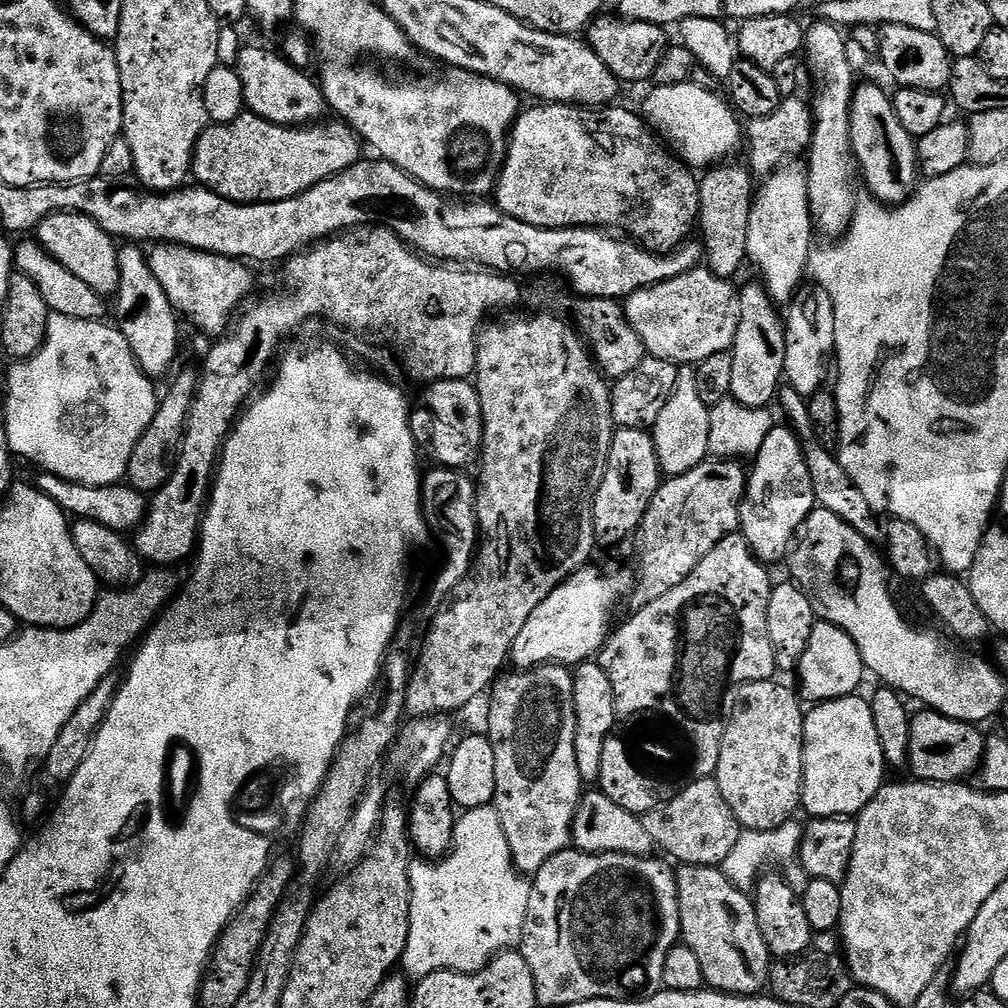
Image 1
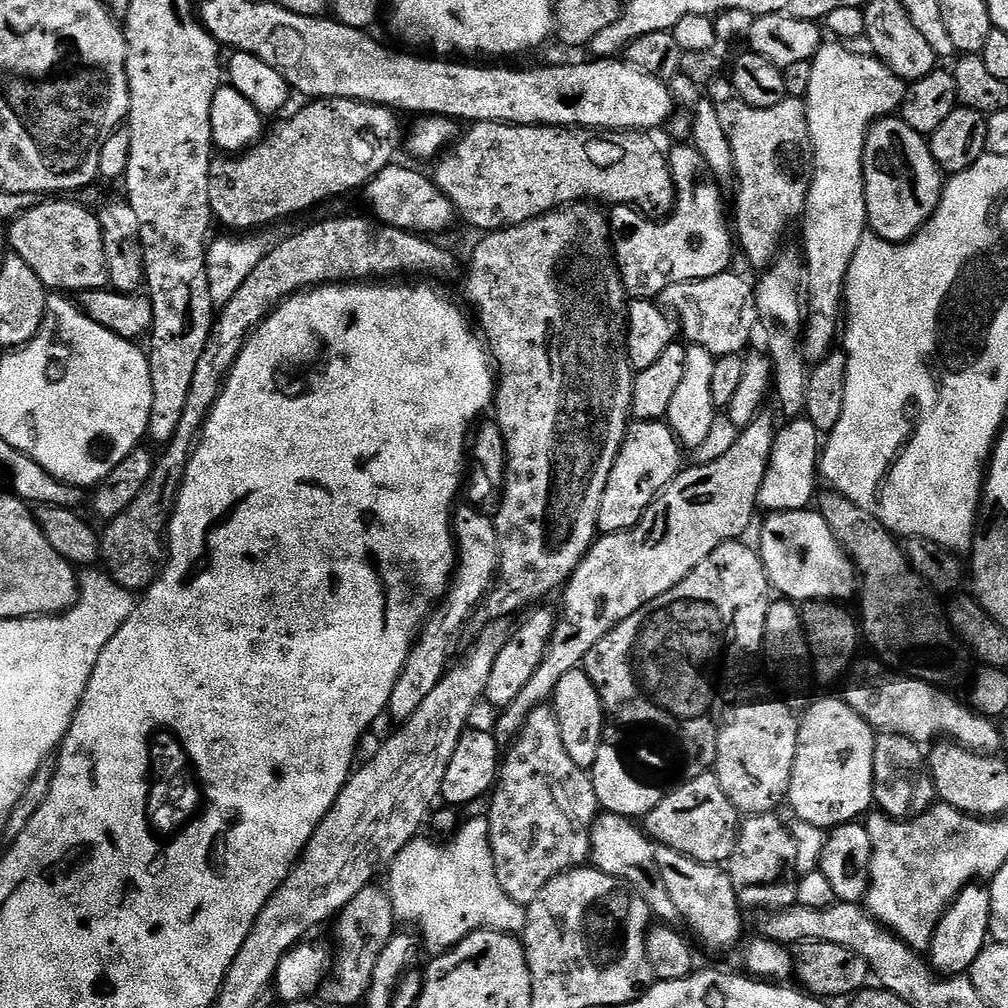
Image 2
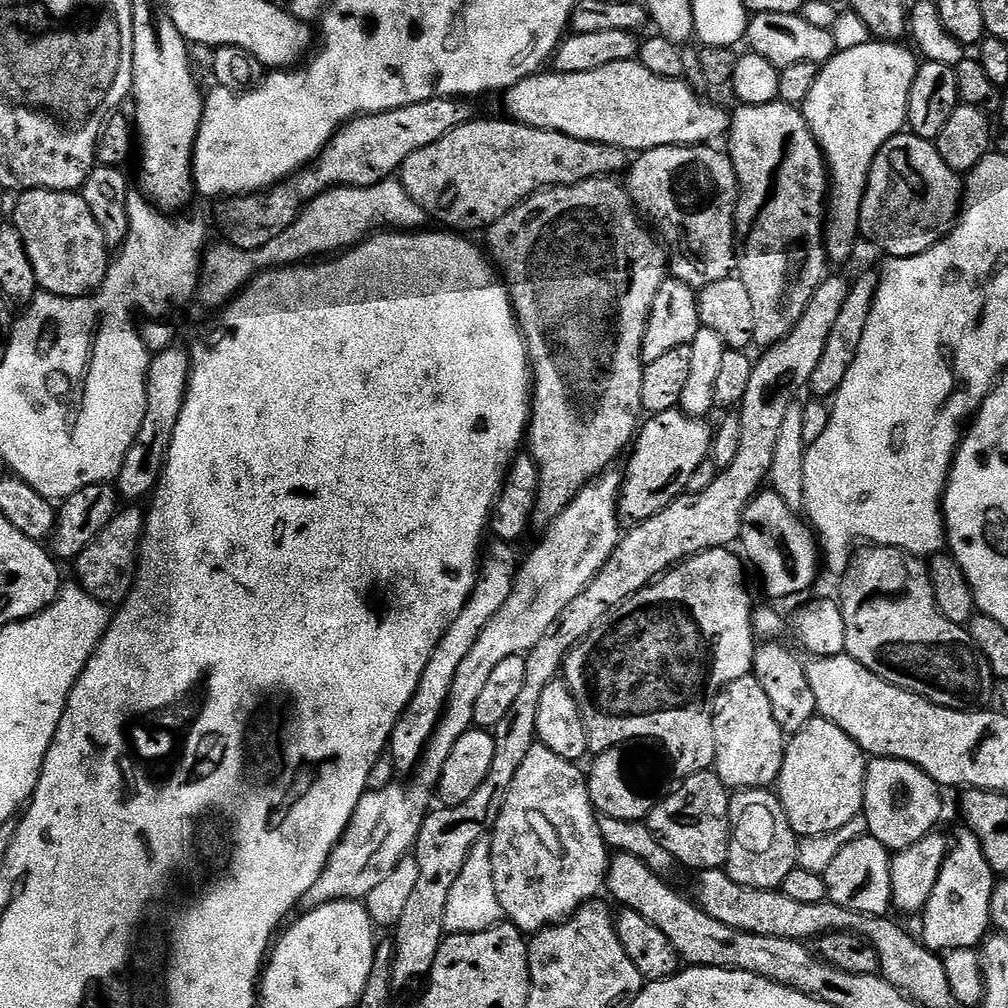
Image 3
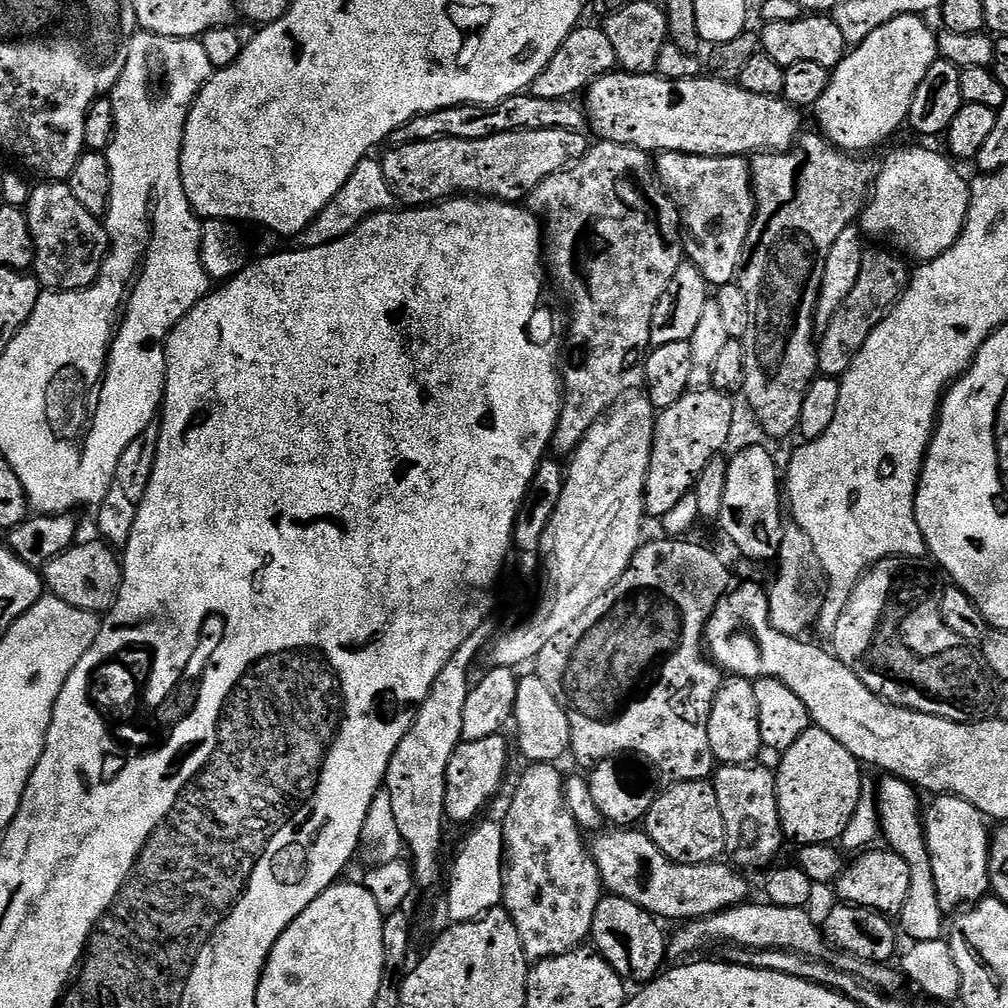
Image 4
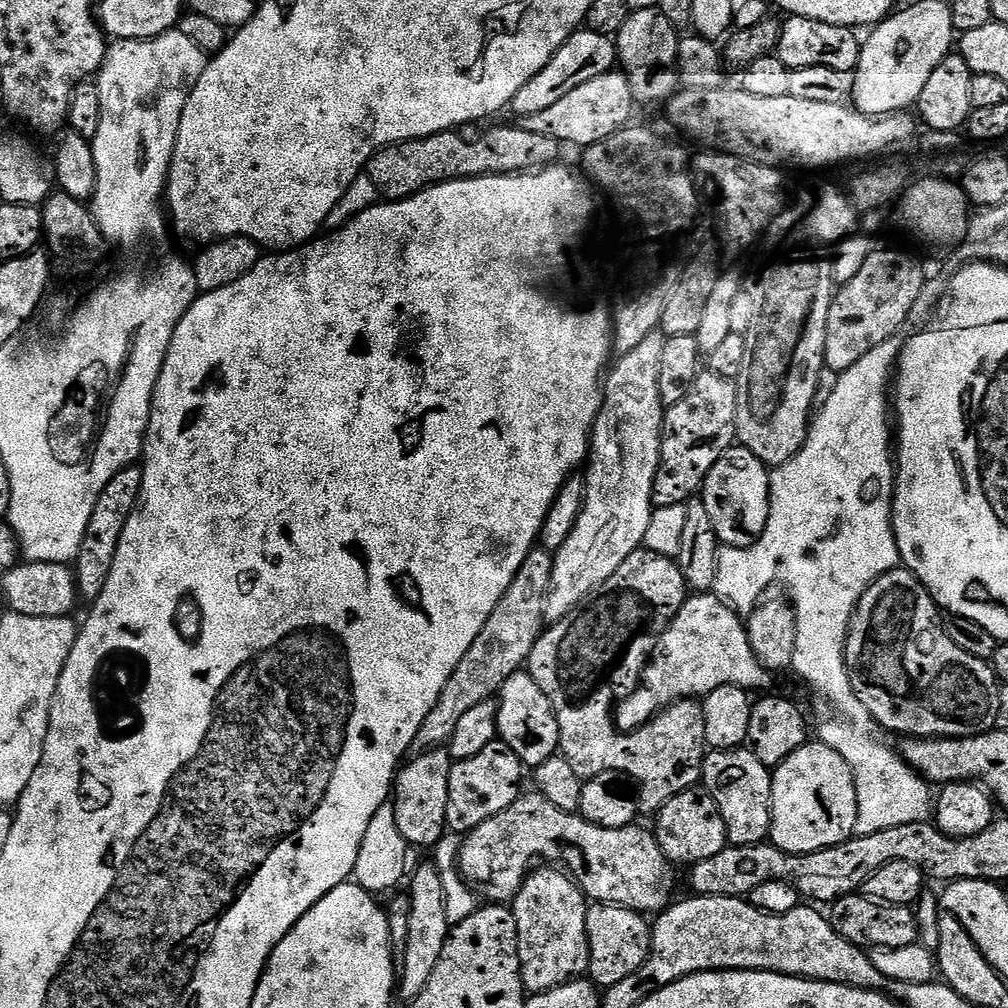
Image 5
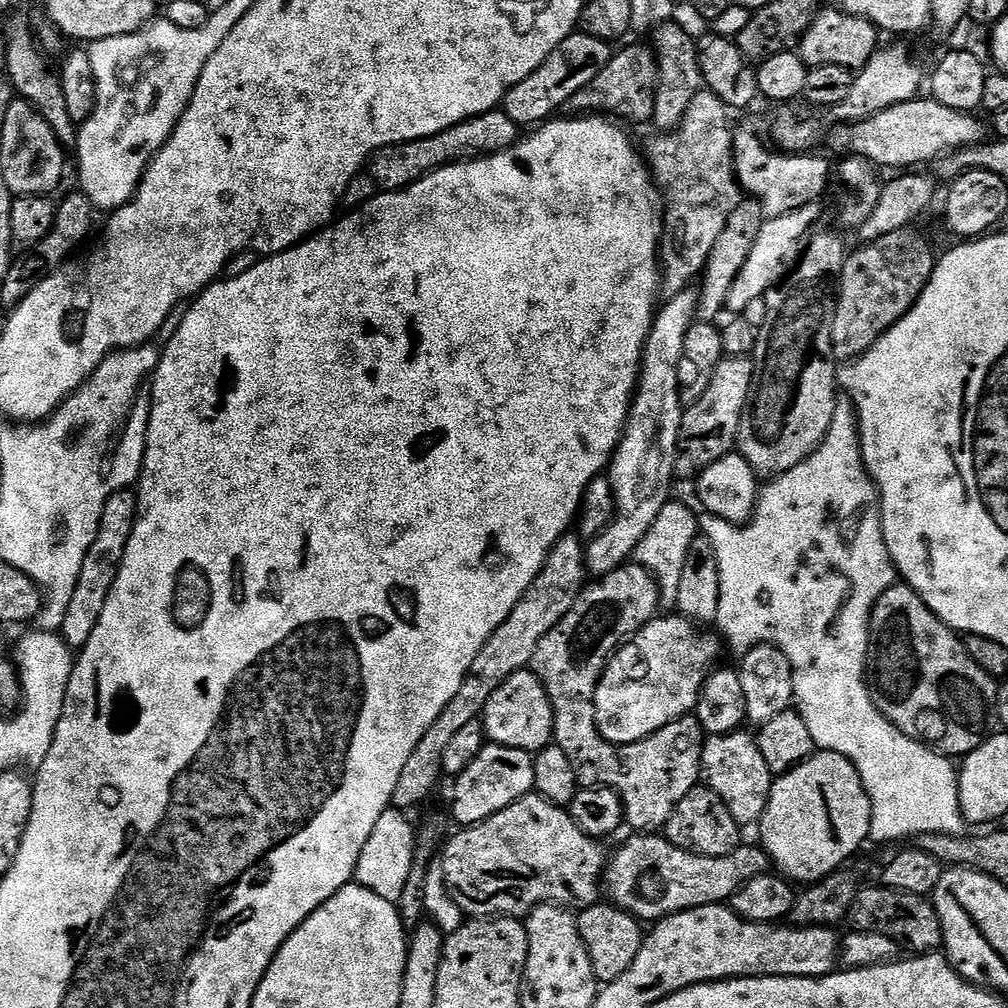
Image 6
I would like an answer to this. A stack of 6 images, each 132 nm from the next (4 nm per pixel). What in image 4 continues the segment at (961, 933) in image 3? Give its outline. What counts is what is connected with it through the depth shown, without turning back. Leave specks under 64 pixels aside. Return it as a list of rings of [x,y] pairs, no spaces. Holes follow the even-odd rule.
[[[940,794],[923,813],[926,846],[934,870],[938,906],[945,914],[956,914],[985,899],[990,892],[988,849],[989,821],[966,798]]]

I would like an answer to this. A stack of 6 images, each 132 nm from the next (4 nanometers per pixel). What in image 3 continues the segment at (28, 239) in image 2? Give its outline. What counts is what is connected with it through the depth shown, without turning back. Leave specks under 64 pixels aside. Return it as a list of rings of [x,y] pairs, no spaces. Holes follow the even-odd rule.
[[[30,188],[17,196],[20,197],[12,208],[10,223],[22,234],[22,242],[26,242],[37,285],[55,296],[86,296],[95,292],[108,273],[110,245],[83,195],[79,191]]]

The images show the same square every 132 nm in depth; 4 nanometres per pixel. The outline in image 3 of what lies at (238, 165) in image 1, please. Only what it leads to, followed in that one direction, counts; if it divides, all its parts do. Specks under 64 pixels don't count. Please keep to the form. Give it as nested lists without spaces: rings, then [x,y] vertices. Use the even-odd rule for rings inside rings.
[[[439,96],[424,100],[421,104],[402,106],[389,112],[375,112],[373,116],[361,116],[340,129],[328,147],[316,157],[314,163],[297,172],[287,182],[263,192],[251,192],[248,196],[230,196],[215,205],[216,224],[227,243],[242,250],[258,250],[273,238],[278,238],[294,218],[298,218],[301,208],[319,192],[328,188],[346,186],[370,186],[379,180],[395,177],[401,166],[422,146],[446,138],[450,130],[458,130],[466,122],[474,119],[474,112],[467,99]]]

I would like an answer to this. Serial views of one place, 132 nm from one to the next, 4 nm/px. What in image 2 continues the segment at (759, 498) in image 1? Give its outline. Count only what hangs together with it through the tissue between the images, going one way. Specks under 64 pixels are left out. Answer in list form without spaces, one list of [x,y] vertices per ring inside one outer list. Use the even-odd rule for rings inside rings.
[[[794,418],[786,423],[788,424],[784,428],[782,426],[777,431],[766,478],[762,478],[759,507],[768,514],[794,509],[806,510],[811,505],[809,503],[812,498],[814,500],[817,495],[821,435],[817,427],[806,418]]]

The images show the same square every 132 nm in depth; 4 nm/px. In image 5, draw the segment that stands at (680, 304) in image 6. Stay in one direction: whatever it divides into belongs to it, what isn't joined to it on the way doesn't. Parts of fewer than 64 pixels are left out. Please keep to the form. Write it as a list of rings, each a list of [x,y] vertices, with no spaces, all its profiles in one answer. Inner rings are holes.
[[[659,330],[650,333],[646,338],[642,338],[642,342],[638,342],[638,346],[634,346],[634,350],[623,353],[619,357],[620,361],[617,364],[615,361],[607,373],[604,401],[592,427],[592,443],[588,446],[588,459],[582,472],[584,505],[574,522],[574,530],[570,530],[562,546],[555,549],[552,581],[544,603],[545,621],[555,622],[567,612],[577,611],[597,591],[595,588],[599,584],[600,587],[607,585],[618,566],[622,566],[622,562],[626,562],[626,558],[630,558],[630,554],[634,554],[646,538],[646,526],[650,526],[650,518],[654,511],[652,491],[660,465],[664,433],[666,409],[660,397],[658,374],[662,370],[662,348],[665,339],[664,333]]]

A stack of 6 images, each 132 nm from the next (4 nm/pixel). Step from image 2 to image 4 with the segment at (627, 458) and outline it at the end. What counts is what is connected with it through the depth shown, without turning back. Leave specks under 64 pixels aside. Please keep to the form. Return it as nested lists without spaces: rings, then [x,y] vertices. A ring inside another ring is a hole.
[[[711,386],[690,390],[674,406],[657,415],[650,466],[644,487],[644,511],[649,517],[662,518],[682,502],[696,487],[702,470],[710,458],[721,455],[732,436],[732,423],[736,420],[733,397]]]

